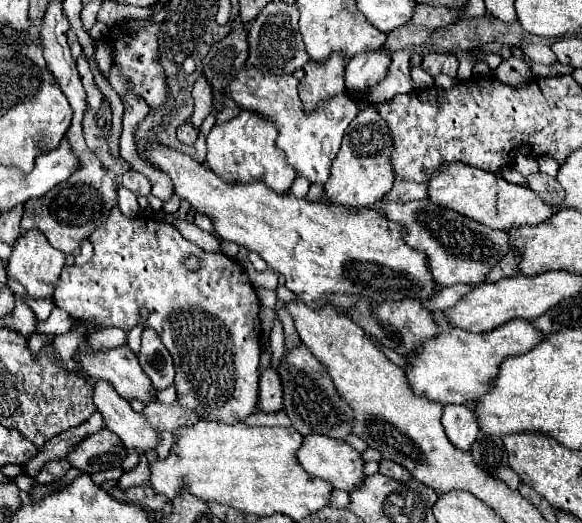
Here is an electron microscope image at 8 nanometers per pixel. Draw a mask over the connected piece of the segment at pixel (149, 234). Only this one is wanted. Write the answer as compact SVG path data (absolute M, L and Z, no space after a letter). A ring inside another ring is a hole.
M115 205L107 221L97 227L89 241L93 243L95 255L85 265L63 267L57 281L53 301L57 307L65 309L75 321L89 321L97 327L119 327L131 331L141 323L139 309L149 309L149 319L143 321L145 329L153 329L163 345L169 349L175 361L175 387L177 401L181 407L199 415L205 421L219 423L243 423L251 413L257 413L259 403L259 355L261 355L261 323L259 323L259 301L251 287L249 277L245 277L243 267L223 253L205 253L201 247L187 241L173 225L161 223L157 219L147 221L143 217L129 219ZM187 255L201 257L199 271L187 271L183 259Z

